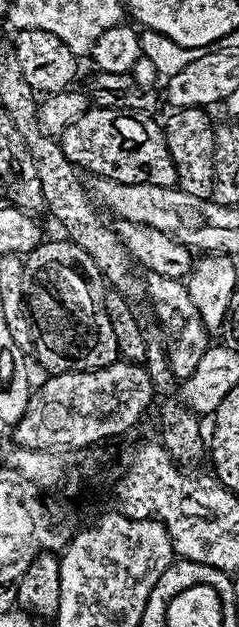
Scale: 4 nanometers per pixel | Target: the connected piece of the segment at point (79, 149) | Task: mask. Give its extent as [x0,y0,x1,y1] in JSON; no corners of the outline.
[59,107,176,188]

